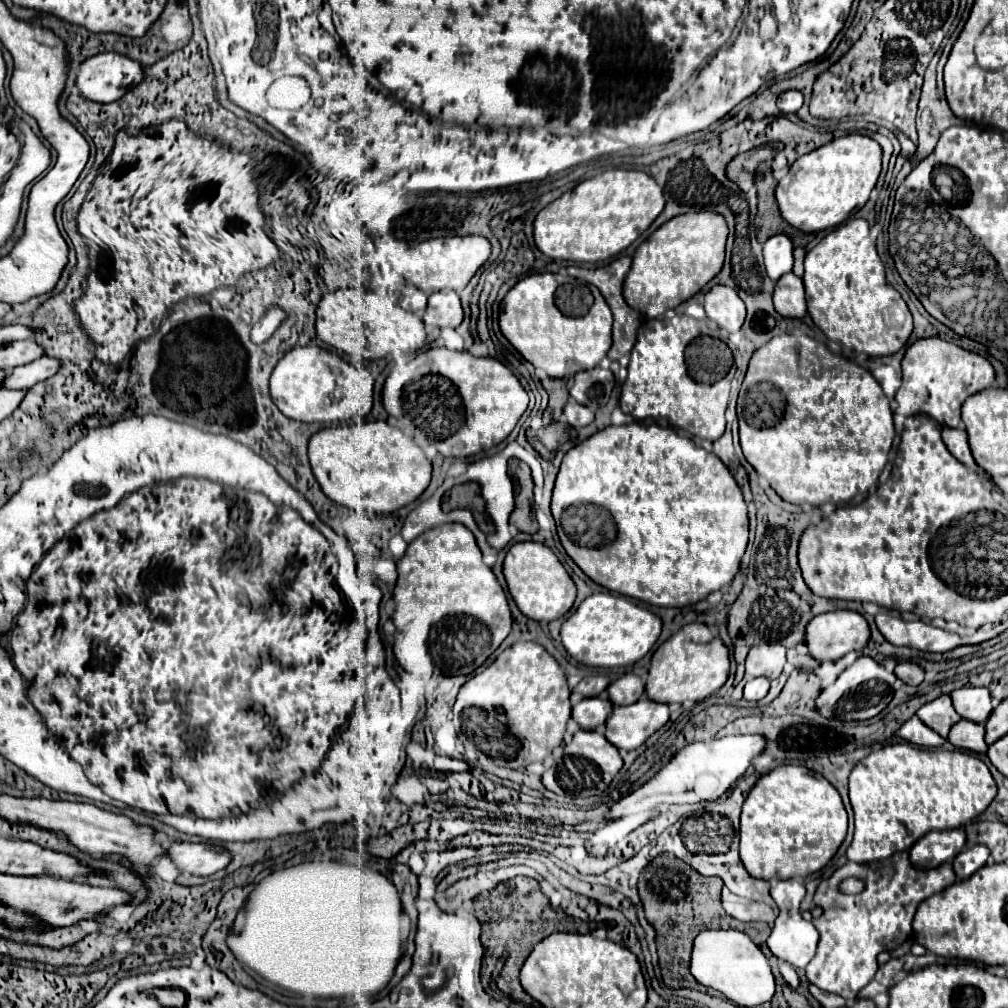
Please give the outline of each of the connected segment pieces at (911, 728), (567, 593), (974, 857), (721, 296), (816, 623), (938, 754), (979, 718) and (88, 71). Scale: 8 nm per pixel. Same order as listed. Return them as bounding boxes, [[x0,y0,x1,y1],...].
[[896,716,946,748],[504,542,576,620],[954,846,988,880],[704,286,746,332],[806,610,870,662],[848,744,996,862],[950,688,990,722],[76,52,144,102]]

